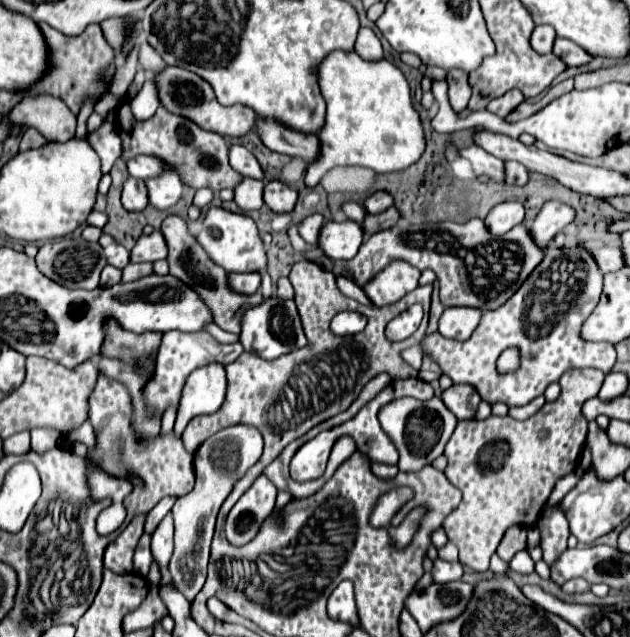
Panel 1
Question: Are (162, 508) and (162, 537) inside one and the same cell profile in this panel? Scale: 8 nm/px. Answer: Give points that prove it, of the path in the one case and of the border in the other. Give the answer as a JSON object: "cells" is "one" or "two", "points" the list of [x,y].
{"cells":"two","points":[[151,534],[156,530],[156,527],[160,524],[160,521],[162,521],[162,519],[169,512],[171,512]]}

